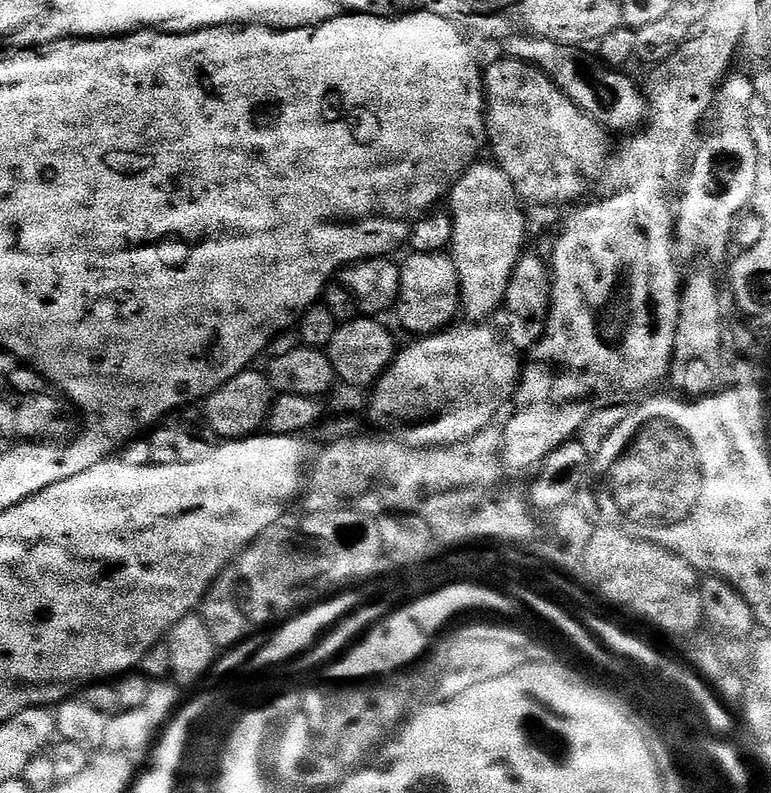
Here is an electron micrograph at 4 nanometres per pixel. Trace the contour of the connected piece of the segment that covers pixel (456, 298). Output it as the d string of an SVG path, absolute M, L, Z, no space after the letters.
M443 255L421 256L413 259L413 261L413 264L403 265L400 274L400 293L398 294L398 302L394 309L394 316L400 319L401 326L412 335L412 338L438 336L455 321L452 319L454 319L456 315L459 317L462 312L458 270L451 259L445 258Z

